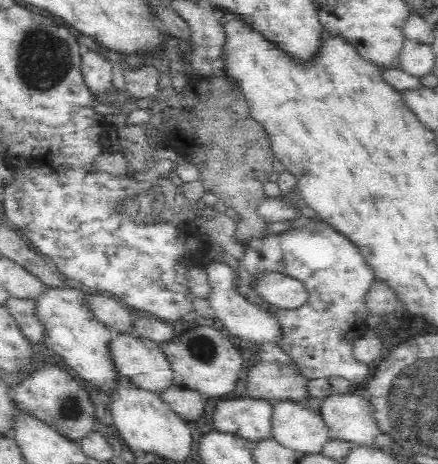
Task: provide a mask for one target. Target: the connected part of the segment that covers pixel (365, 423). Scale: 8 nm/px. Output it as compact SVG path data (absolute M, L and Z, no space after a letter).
M358 388L347 393L327 394L318 410L328 425L330 438L370 446L380 434L372 407L366 394Z

